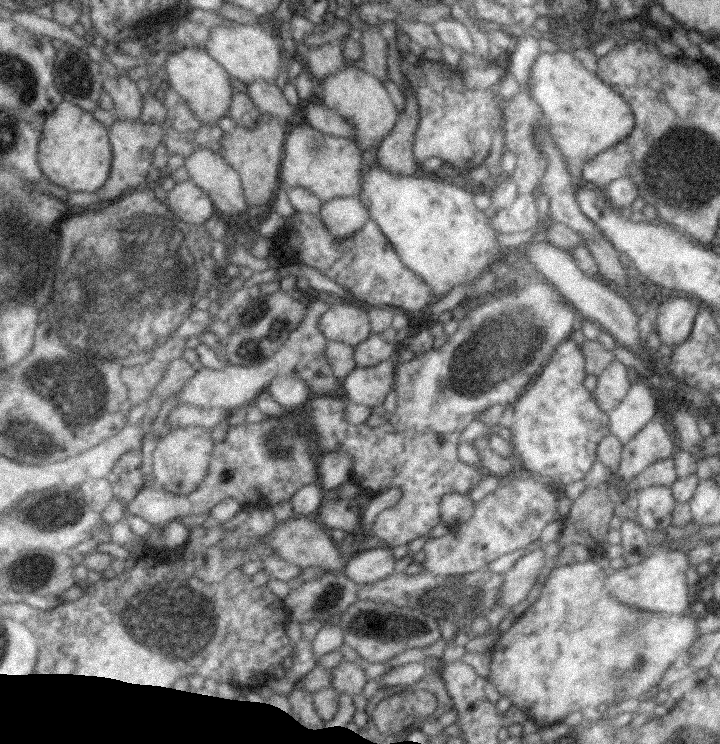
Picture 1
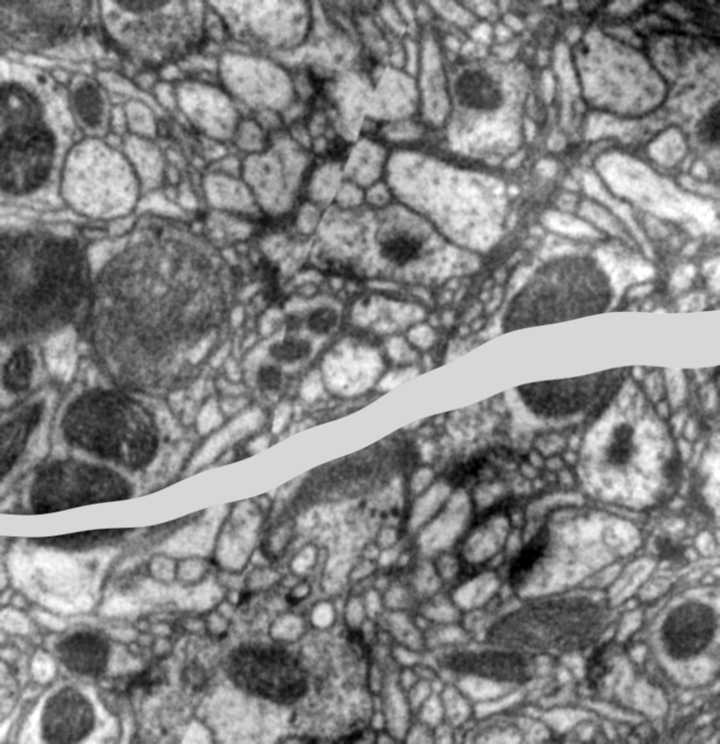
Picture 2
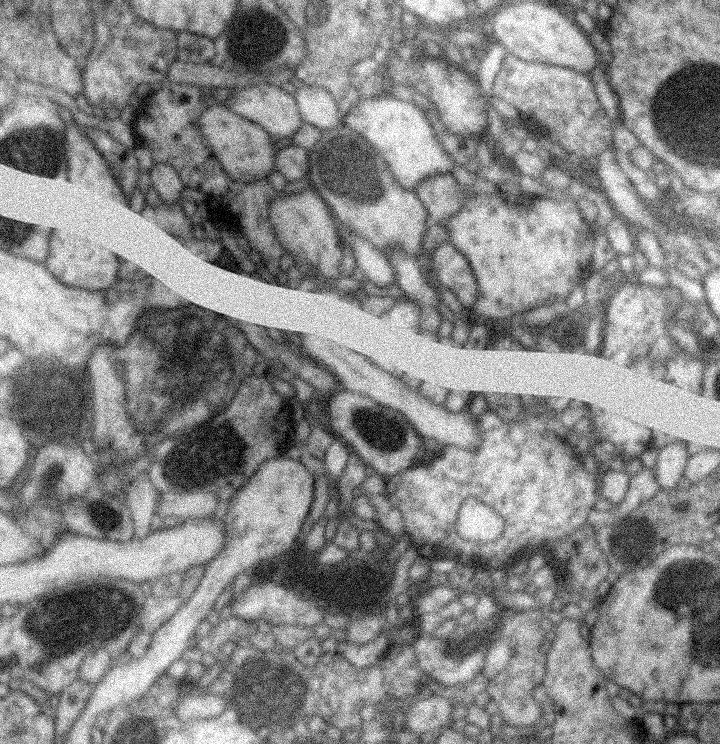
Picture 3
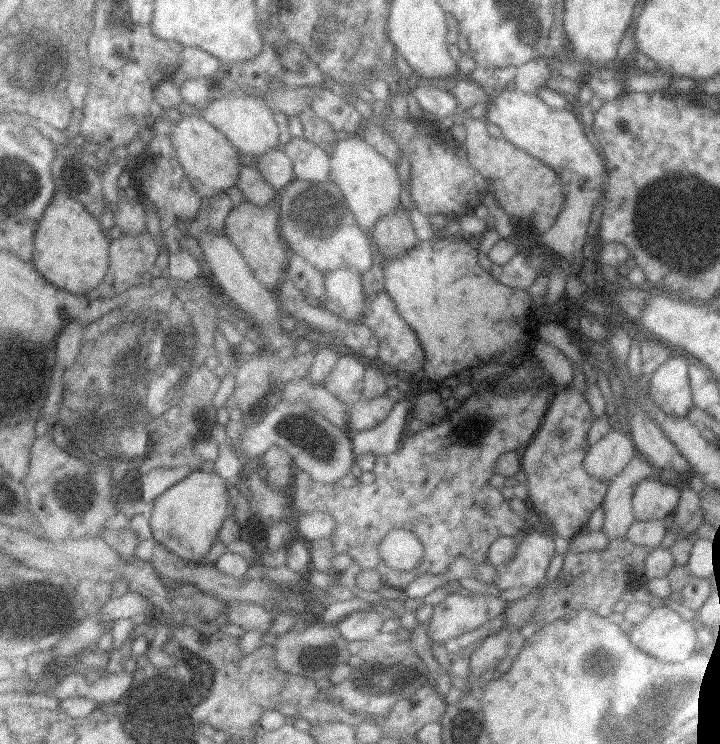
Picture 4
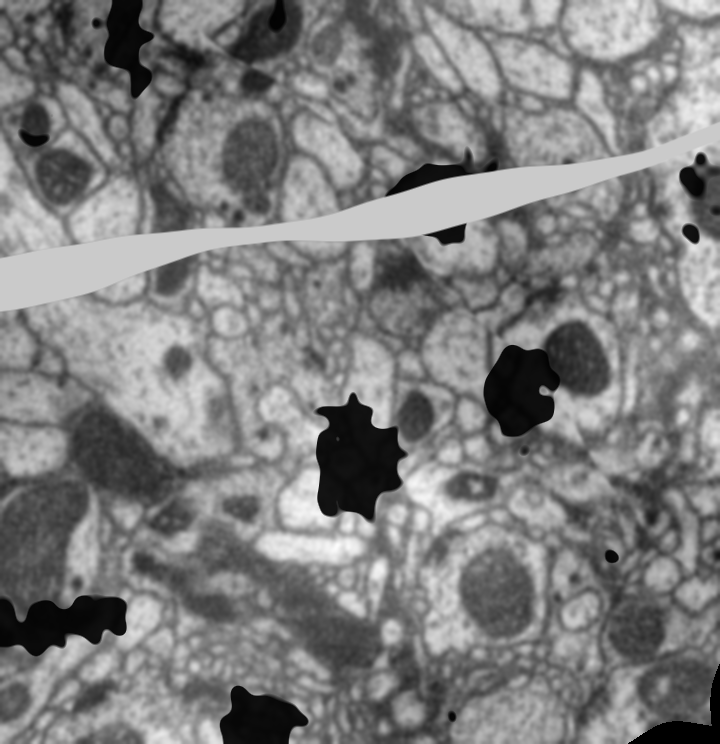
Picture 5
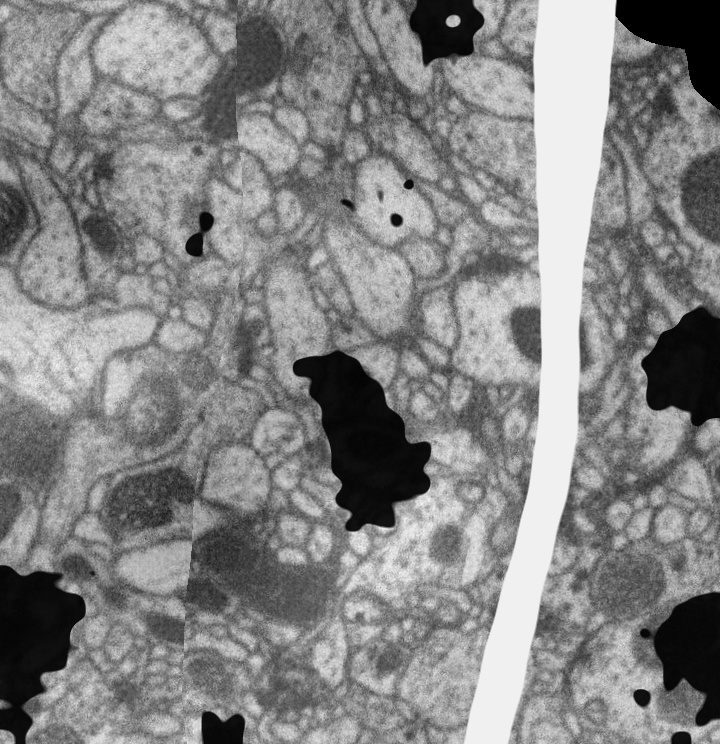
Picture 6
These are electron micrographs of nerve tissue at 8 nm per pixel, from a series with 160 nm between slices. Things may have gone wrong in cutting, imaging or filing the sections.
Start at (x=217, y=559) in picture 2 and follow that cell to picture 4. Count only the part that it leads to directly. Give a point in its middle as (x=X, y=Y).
(x=187, y=518)

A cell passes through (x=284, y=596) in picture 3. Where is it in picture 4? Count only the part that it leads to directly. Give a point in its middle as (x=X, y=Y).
(x=251, y=617)

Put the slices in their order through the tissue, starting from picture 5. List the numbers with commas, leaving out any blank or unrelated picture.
5, 6, 3, 4, 1, 2

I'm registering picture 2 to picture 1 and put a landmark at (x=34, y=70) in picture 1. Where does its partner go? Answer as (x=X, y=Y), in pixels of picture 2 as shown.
(x=45, y=106)

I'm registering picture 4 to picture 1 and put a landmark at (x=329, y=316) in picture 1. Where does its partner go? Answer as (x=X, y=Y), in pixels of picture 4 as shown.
(x=331, y=373)

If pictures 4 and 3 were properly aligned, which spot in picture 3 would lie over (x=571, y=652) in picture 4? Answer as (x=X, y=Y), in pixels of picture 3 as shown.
(x=667, y=581)

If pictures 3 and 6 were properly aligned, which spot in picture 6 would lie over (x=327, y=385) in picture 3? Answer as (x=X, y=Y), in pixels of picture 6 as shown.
(x=295, y=384)

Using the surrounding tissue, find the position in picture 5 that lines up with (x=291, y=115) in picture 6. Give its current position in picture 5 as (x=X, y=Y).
(x=327, y=85)

